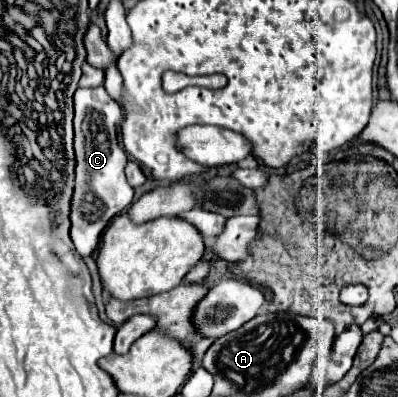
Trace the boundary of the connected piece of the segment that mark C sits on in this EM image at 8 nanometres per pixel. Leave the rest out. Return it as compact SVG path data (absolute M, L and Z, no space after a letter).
M103 86L97 88L77 88L73 94L75 116L73 116L73 148L75 148L75 190L71 196L71 240L81 256L91 256L99 246L99 236L109 224L109 220L133 202L133 188L125 180L125 150L119 146L117 130L123 120L123 108L105 92Z

